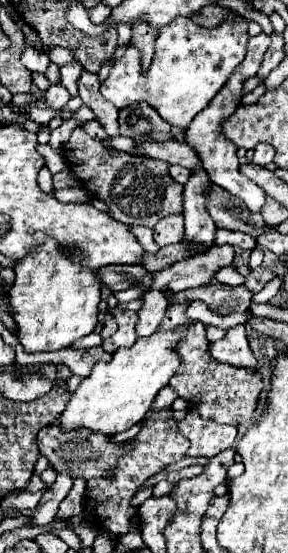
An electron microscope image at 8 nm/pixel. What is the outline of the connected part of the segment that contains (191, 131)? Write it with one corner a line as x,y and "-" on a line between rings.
261,32
257,36
251,36
249,42
247,42
247,56
241,62
239,70
235,70
235,74
231,74
231,78
227,80
227,86
223,86
223,90
213,98
213,102
209,102
209,106
195,116
195,122
191,122
191,126
187,126
187,144
195,146
195,152
199,154
199,158
201,158
201,162
203,162
203,166
205,166
209,178
211,178
211,182
221,186
221,188
225,188
229,194
237,196
247,206
247,210
251,214
261,212
261,208
265,206
267,194
255,182
251,182
249,178
243,178
239,174
239,160
237,160
237,154
235,154
237,146
233,142
227,142
227,138
223,138
223,134
219,130
219,122
223,122
223,118
231,116
233,110
241,104
243,82
257,74
267,46
269,46
269,36
267,34

